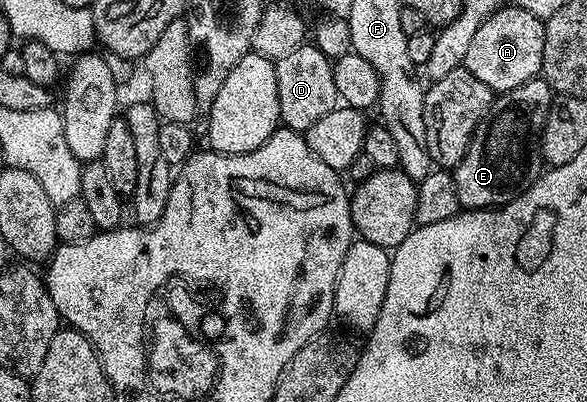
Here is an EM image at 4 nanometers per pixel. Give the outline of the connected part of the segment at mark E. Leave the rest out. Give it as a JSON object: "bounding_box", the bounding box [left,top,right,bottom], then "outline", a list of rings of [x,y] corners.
{"bounding_box":[453,77,553,211],"outline":[[[541,77],[525,81],[525,85],[517,85],[517,89],[504,91],[492,102],[487,110],[487,116],[479,123],[473,133],[469,149],[465,157],[453,169],[457,197],[460,208],[468,211],[485,211],[504,207],[513,201],[521,192],[526,191],[529,184],[538,179],[543,163],[543,126],[549,117],[549,109],[553,102],[553,92],[549,84]]]}

